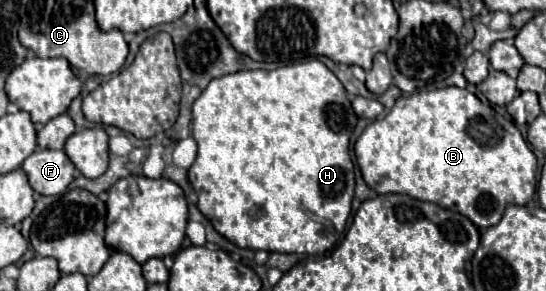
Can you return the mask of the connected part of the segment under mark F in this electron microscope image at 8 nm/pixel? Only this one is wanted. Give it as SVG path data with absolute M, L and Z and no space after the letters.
M35 150L23 160L21 168L25 170L31 188L43 196L63 194L75 174L75 166L63 150Z

